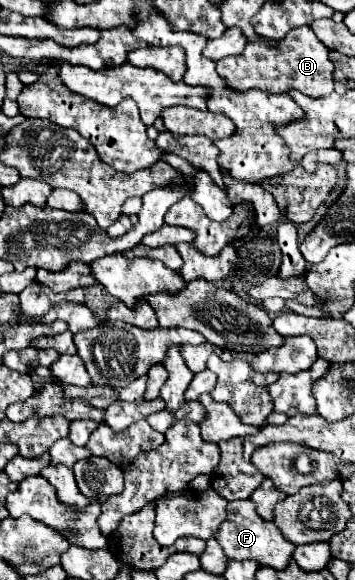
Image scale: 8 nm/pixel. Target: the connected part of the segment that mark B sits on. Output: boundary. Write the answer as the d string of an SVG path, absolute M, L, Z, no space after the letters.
M301 26L281 40L279 50L271 52L271 48L263 48L263 44L247 44L241 54L219 60L217 72L235 90L259 88L271 94L283 94L295 88L307 96L319 98L333 92L333 64L327 54L329 48L315 36L315 32L311 32L309 26Z

